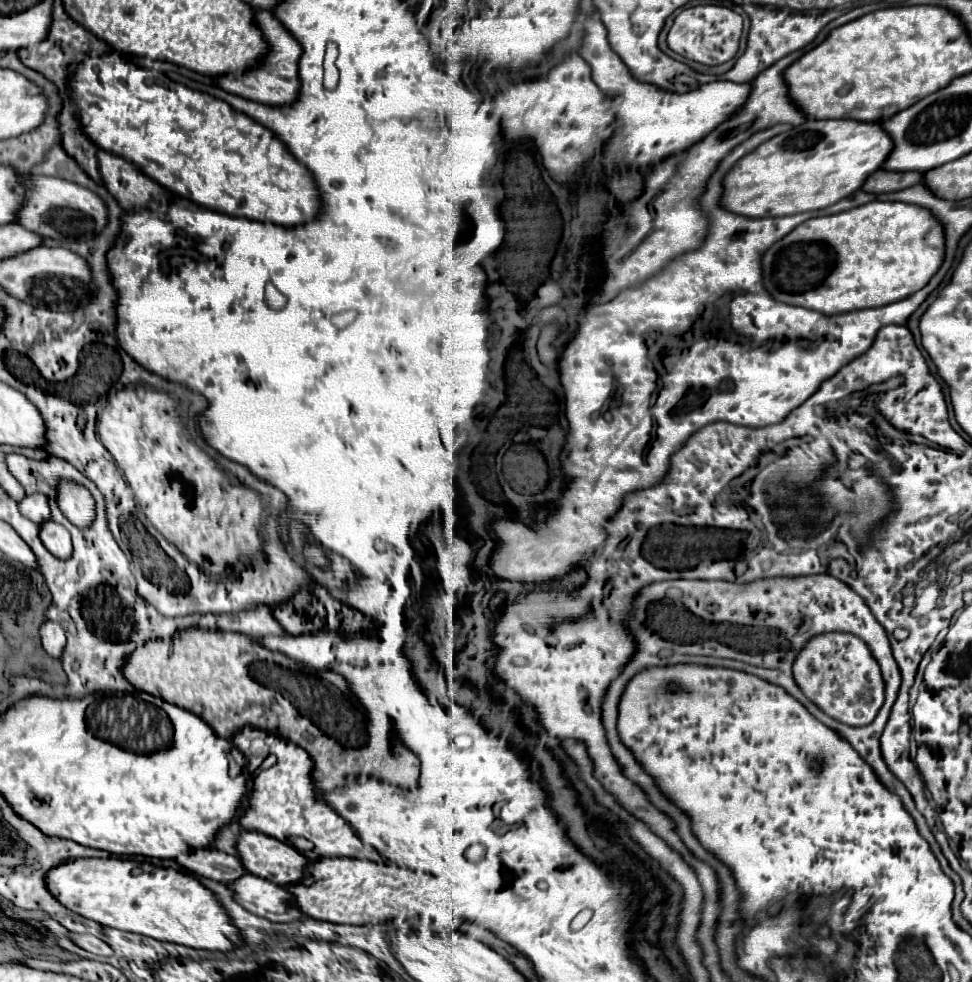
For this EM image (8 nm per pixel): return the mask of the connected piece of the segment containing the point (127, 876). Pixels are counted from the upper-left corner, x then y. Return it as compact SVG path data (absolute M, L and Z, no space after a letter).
M72 859L64 861L58 867L52 867L44 875L48 891L70 911L92 919L100 925L114 927L120 931L140 933L146 937L154 937L158 941L170 941L194 949L210 949L210 951L230 951L242 943L238 929L230 923L224 907L218 899L202 887L192 875L164 869L164 867L148 867L146 861L130 861L130 859Z

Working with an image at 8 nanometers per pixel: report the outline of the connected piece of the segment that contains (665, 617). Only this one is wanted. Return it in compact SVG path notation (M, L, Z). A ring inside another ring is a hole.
M812 575L812 577L776 577L768 581L754 581L748 585L728 583L728 581L658 581L652 585L646 585L638 591L638 595L632 601L632 613L628 617L628 627L632 629L632 637L636 641L636 649L630 657L630 661L624 665L622 673L608 685L604 697L602 697L602 713L610 713L610 721L616 721L618 713L618 701L620 693L624 691L624 685L644 667L648 665L674 665L674 663L688 663L692 655L710 655L710 657L724 657L724 659L738 659L750 665L768 667L768 669L790 669L790 689L792 697L802 701L806 709L810 709L816 719L824 721L828 727L842 733L842 737L848 739L848 743L862 755L866 761L874 767L876 775L892 793L902 797L902 803L906 811L914 817L920 835L930 843L932 851L940 851L940 845L936 843L932 831L926 825L926 819L920 815L920 811L914 805L912 795L904 787L902 781L898 781L888 765L882 759L880 751L880 735L884 731L884 725L888 721L890 709L896 701L898 687L900 687L900 671L892 657L890 641L886 631L880 623L874 621L874 615L870 613L868 605L862 601L860 595L856 595L846 583L840 579L834 579L830 575ZM802 621L810 621L808 631L800 631ZM822 633L850 633L860 637L874 659L878 661L882 669L882 677L886 683L886 701L876 715L876 719L870 725L864 727L850 727L844 725L826 713L822 713L796 685L792 675L792 663L802 651L804 643L816 635Z

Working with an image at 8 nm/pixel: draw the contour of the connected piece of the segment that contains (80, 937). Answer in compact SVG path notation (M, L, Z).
M70 933L70 939L72 939L78 947L82 947L84 951L90 951L90 953L94 953L94 955L104 955L104 957L110 957L110 955L112 955L110 947L108 947L104 941L100 941L98 937L90 935L90 933Z

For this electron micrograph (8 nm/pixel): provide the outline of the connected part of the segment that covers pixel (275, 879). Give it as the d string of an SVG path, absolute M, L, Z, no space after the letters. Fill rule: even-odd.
M242 831L236 841L236 851L238 851L238 857L246 871L250 871L252 875L258 875L262 879L268 879L276 885L282 885L282 887L300 881L304 877L304 871L308 865L308 859L304 855L300 855L294 847L290 847L274 837L268 837L264 833L258 833L258 831Z

